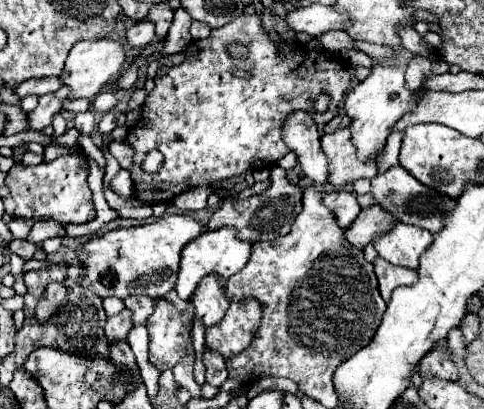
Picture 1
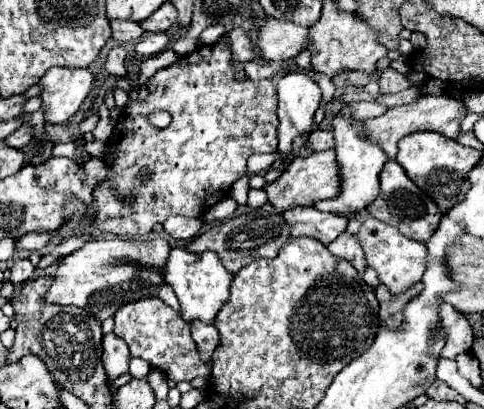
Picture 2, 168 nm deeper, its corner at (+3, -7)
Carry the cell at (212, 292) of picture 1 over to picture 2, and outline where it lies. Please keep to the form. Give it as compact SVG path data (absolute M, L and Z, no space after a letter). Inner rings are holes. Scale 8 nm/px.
M191 324L191 336L197 344L197 352L205 364L211 364L211 356L215 346L219 344L219 332L215 332L215 324Z

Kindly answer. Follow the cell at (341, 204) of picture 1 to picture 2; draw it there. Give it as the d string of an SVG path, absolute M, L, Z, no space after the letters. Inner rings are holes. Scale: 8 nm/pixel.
M291 208L283 212L283 218L289 224L291 238L311 236L323 244L333 242L347 228L345 216L319 212L315 208Z

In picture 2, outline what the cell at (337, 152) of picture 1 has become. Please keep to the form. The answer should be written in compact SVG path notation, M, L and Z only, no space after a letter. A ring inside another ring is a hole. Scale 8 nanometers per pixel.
M325 150L325 152L315 152L309 158L295 158L287 170L271 184L265 184L265 192L269 196L269 202L277 212L285 212L295 206L313 206L317 200L327 200L335 198L339 188L339 172L335 164L335 152Z

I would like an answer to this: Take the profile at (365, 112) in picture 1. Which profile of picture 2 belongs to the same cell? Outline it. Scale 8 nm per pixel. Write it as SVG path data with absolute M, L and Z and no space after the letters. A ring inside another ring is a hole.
M343 106L343 110L333 120L333 134L335 134L335 162L339 166L339 194L331 200L317 201L314 207L319 212L331 212L339 216L347 214L359 214L365 210L377 196L379 196L379 172L383 164L387 162L387 154L381 152L377 144L371 144L367 138L363 138L357 128L351 126L353 116L349 112L349 106Z

